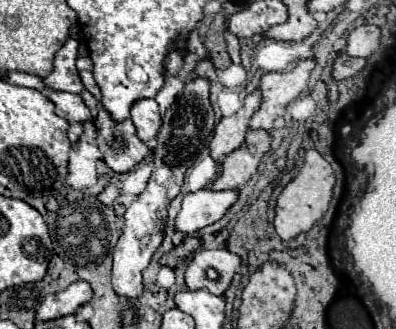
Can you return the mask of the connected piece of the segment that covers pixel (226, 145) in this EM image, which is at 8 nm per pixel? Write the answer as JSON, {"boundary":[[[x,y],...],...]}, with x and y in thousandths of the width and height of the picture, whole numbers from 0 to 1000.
{"boundary":[[[634,280],[619,292],[614,328],[604,340],[593,340],[588,353],[558,359],[558,371],[543,383],[538,426],[528,438],[533,474],[543,486],[568,480],[573,468],[583,468],[588,456],[598,456],[619,438],[619,413],[629,401],[629,365],[649,340],[654,322],[659,322],[659,286]]]}

